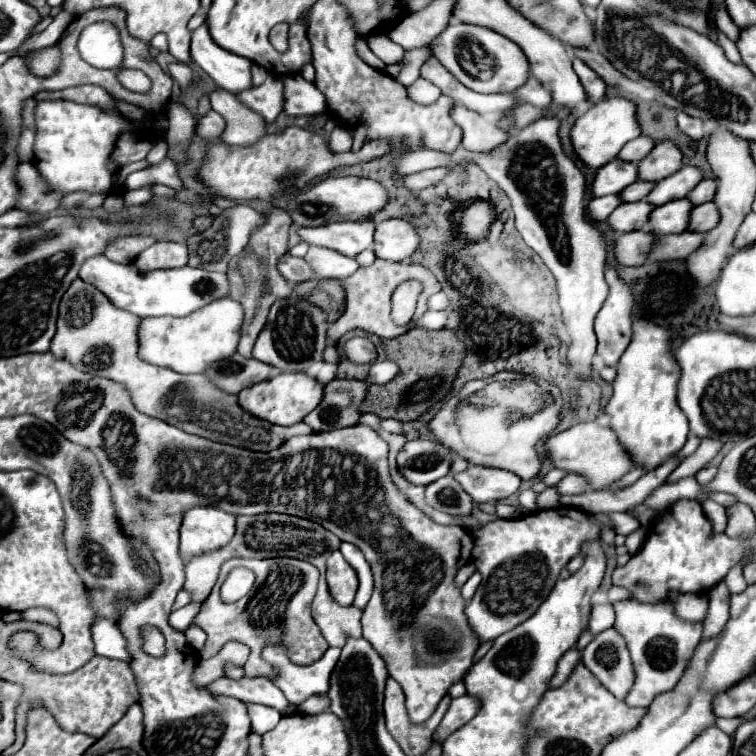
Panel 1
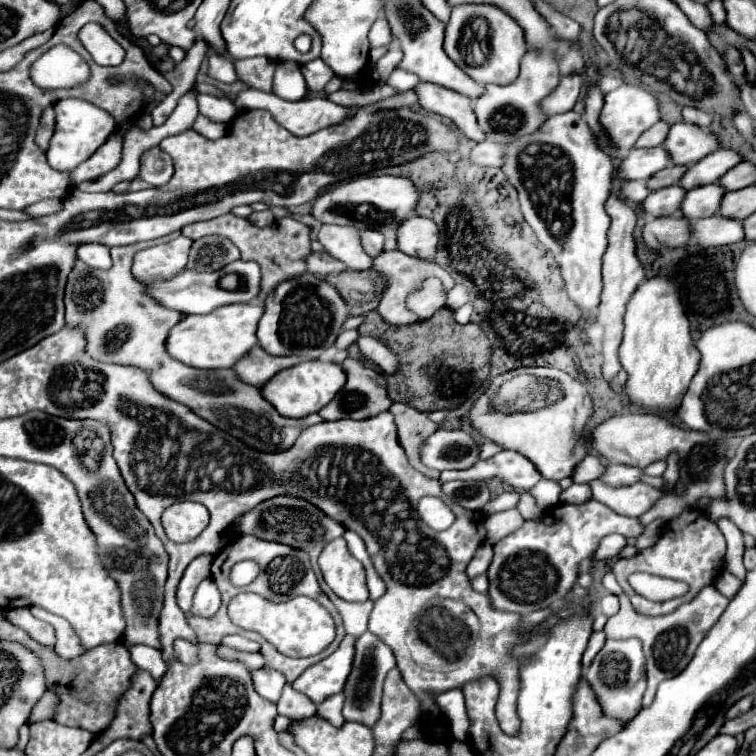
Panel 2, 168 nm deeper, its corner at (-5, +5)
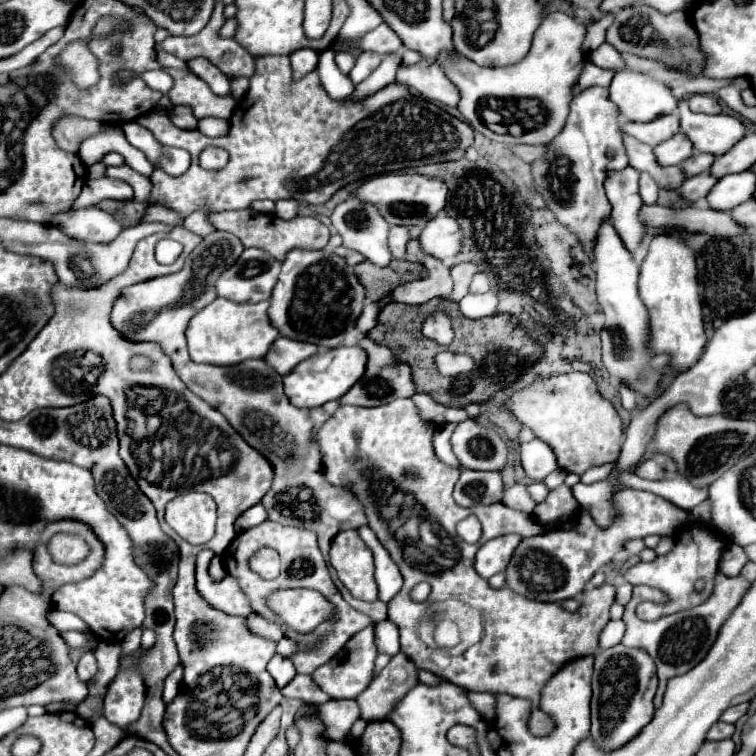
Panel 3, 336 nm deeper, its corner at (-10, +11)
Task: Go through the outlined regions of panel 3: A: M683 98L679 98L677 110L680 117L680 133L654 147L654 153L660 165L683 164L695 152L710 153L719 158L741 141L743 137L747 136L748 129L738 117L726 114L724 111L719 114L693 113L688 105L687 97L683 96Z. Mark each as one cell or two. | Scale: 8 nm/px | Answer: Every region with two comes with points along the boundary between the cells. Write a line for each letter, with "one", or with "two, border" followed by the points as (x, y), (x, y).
A: two, border (680, 132), (686, 135), (696, 151)

